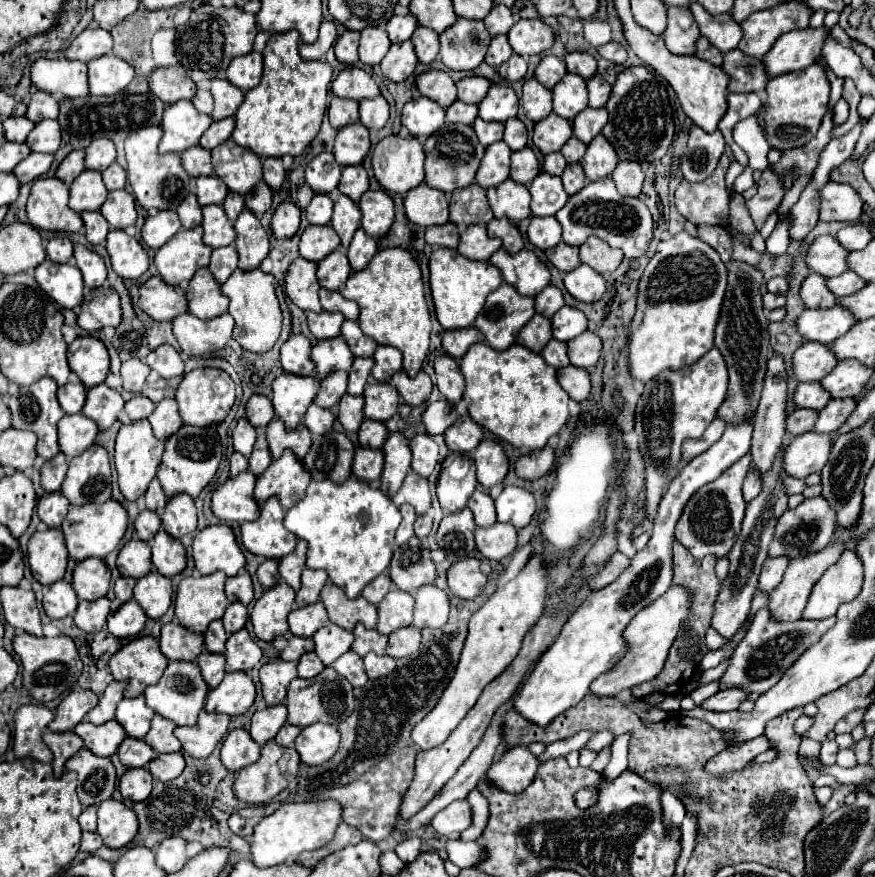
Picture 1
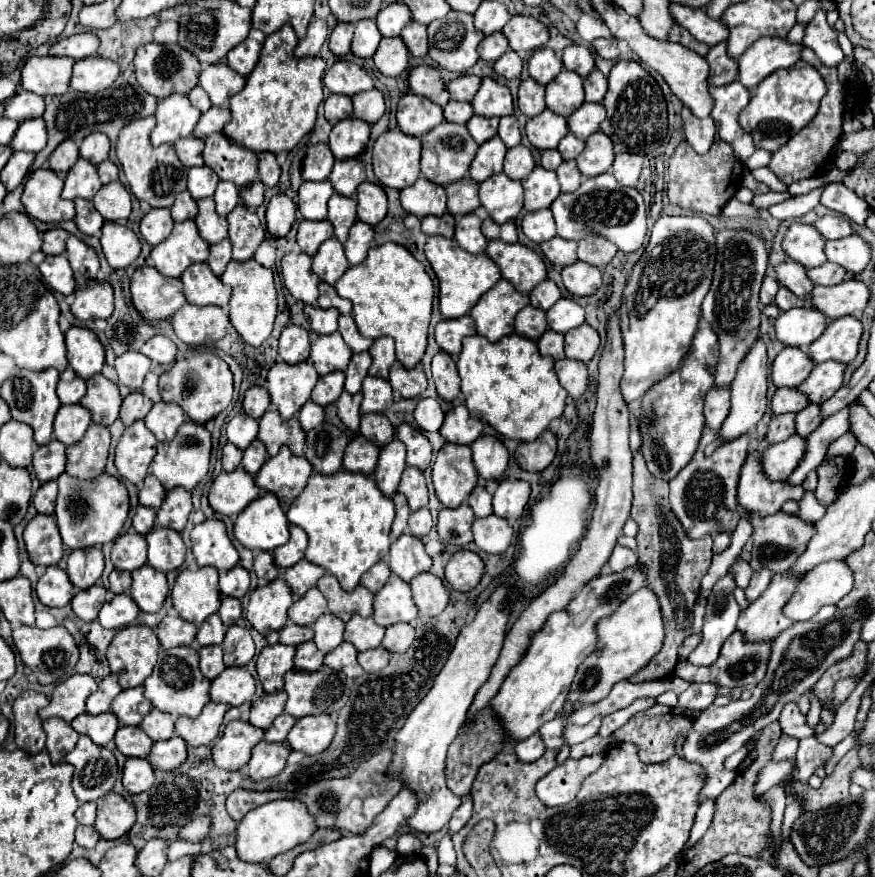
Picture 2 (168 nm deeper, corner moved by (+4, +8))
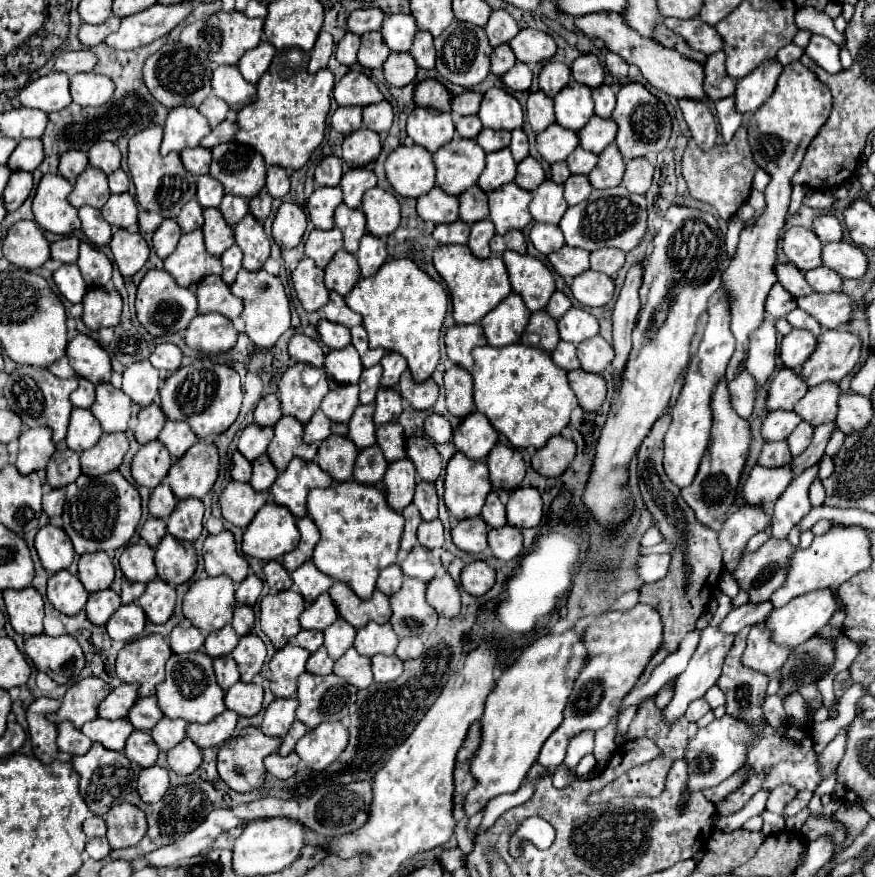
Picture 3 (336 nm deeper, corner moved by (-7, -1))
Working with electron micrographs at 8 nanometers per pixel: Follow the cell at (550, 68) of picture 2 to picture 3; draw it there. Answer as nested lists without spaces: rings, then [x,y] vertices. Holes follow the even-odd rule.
[[[545,63],[539,73],[539,87],[547,97],[555,97],[571,81],[571,69],[563,63]]]

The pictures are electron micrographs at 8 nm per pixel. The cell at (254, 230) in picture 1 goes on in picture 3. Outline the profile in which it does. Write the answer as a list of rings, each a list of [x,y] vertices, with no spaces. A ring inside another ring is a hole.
[[[247,213],[247,217],[243,217],[243,221],[239,221],[233,231],[235,231],[235,243],[243,251],[243,267],[247,271],[259,271],[267,261],[271,247],[263,231],[263,225]]]

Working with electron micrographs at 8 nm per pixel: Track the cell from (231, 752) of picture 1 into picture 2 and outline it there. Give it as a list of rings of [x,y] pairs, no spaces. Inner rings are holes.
[[[232,720],[226,724],[224,734],[212,746],[214,764],[222,770],[238,770],[250,760],[250,750],[264,738],[264,730],[248,722]]]

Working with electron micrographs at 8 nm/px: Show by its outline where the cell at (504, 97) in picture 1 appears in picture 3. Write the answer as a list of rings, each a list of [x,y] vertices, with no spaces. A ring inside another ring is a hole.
[[[489,89],[483,95],[479,119],[489,129],[519,129],[523,125],[523,109],[519,101],[505,89]]]

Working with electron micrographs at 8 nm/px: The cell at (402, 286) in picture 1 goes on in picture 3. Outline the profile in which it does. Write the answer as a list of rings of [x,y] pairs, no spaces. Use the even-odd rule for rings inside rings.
[[[391,259],[373,277],[359,279],[345,301],[349,309],[363,317],[363,327],[369,333],[369,347],[401,353],[417,383],[431,377],[439,363],[439,333],[447,313],[447,293],[437,281],[417,269],[413,261]]]

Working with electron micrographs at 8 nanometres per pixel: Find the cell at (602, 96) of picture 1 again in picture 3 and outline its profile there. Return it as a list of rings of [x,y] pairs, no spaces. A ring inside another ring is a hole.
[[[601,85],[593,89],[593,101],[595,101],[595,115],[597,117],[611,117],[615,109],[615,91],[611,85]]]

